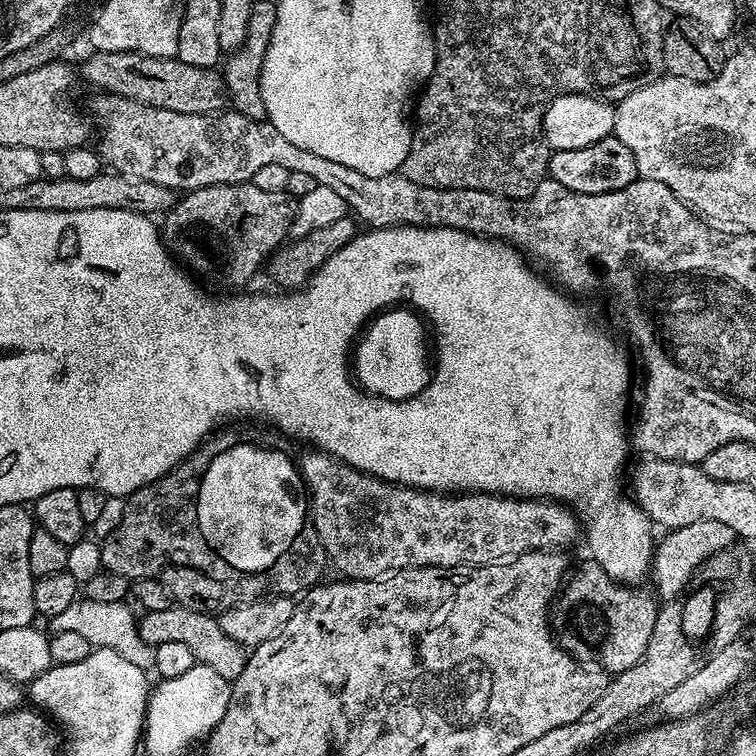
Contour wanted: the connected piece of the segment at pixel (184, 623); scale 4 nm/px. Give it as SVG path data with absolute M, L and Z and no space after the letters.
M168 606L158 612L147 612L139 617L138 627L140 639L149 646L155 646L162 642L182 642L194 654L197 664L210 666L214 674L222 674L222 678L234 681L242 674L246 661L246 649L244 645L234 642L224 633L219 619L215 615L206 612L196 612L193 608L181 608Z

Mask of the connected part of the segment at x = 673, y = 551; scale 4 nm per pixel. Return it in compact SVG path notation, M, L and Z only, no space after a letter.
M695 520L690 522L690 526L671 529L665 536L668 537L661 544L659 541L655 545L650 569L650 580L656 583L655 595L661 601L664 599L664 602L679 601L685 595L689 585L693 583L691 580L696 568L703 569L712 557L719 552L728 551L738 540L734 530L730 530L730 526L725 526L722 522L706 522L705 520Z

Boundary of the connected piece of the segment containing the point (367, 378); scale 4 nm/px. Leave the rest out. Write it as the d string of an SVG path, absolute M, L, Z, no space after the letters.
M393 306L379 313L367 325L354 348L354 376L359 387L369 396L381 396L384 400L414 398L430 379L428 344L430 348L425 321L415 311Z

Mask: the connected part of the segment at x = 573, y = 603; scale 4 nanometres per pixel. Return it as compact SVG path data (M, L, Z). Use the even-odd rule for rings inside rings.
M587 563L567 577L554 601L550 624L555 639L559 647L581 665L597 664L608 674L625 672L646 654L650 634L654 634L657 601L651 595L636 592L640 590L616 583L604 573L602 566Z

